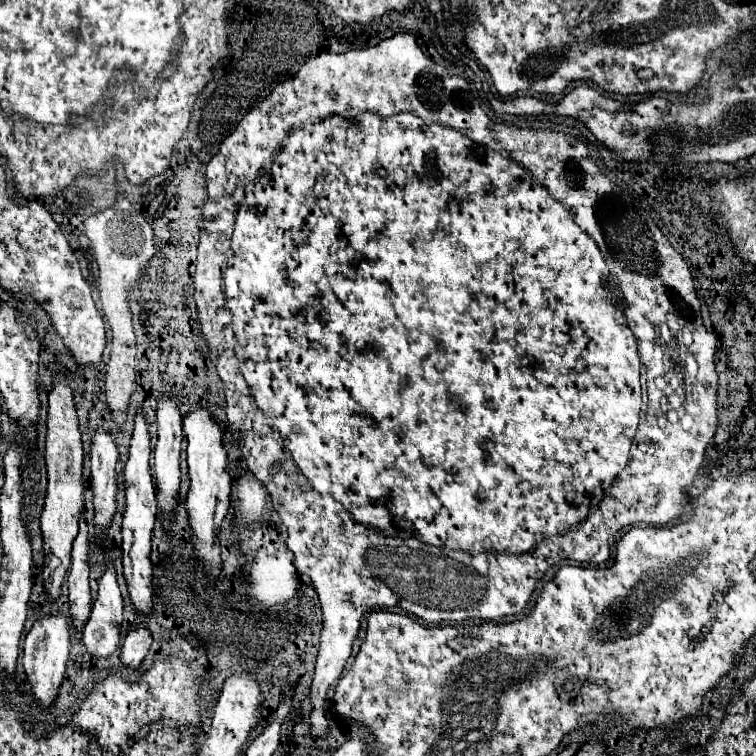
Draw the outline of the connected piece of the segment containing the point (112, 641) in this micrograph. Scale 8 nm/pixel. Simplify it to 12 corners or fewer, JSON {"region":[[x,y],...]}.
{"region":[[114,566],[98,582],[98,598],[82,644],[108,658],[120,644],[122,596]]}

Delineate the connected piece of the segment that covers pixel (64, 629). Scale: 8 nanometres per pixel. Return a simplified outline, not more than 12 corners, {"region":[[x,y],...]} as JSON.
{"region":[[44,616],[24,640],[32,696],[52,708],[70,650],[70,620]]}

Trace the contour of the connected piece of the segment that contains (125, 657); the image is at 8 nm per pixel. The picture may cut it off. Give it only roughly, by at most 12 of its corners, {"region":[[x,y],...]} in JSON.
{"region":[[148,628],[128,632],[120,652],[126,668],[138,670],[150,644]]}

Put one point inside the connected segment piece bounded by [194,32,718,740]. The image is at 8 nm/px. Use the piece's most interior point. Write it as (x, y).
(494, 402)

